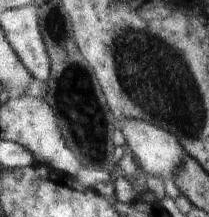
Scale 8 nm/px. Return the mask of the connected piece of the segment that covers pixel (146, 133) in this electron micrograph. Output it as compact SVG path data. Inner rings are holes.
M126 118L117 129L122 131L137 164L148 174L170 172L174 175L187 154L176 136L150 122Z

